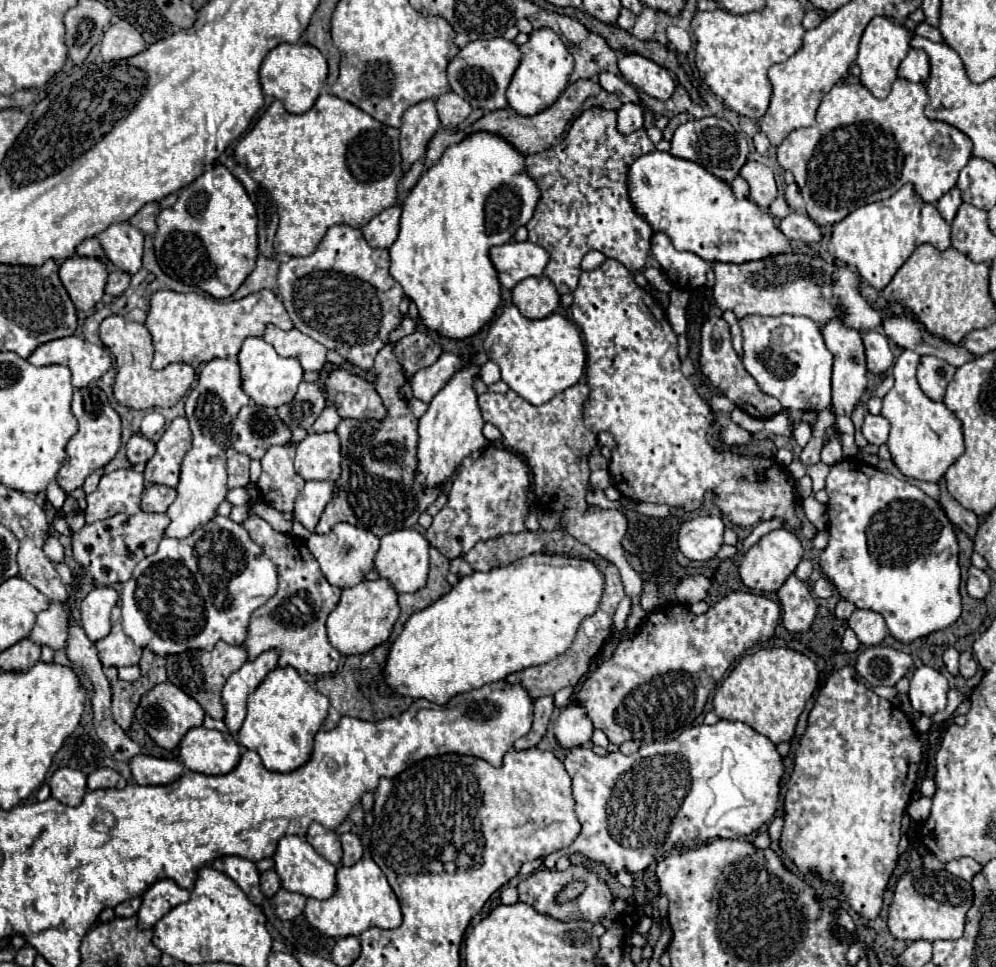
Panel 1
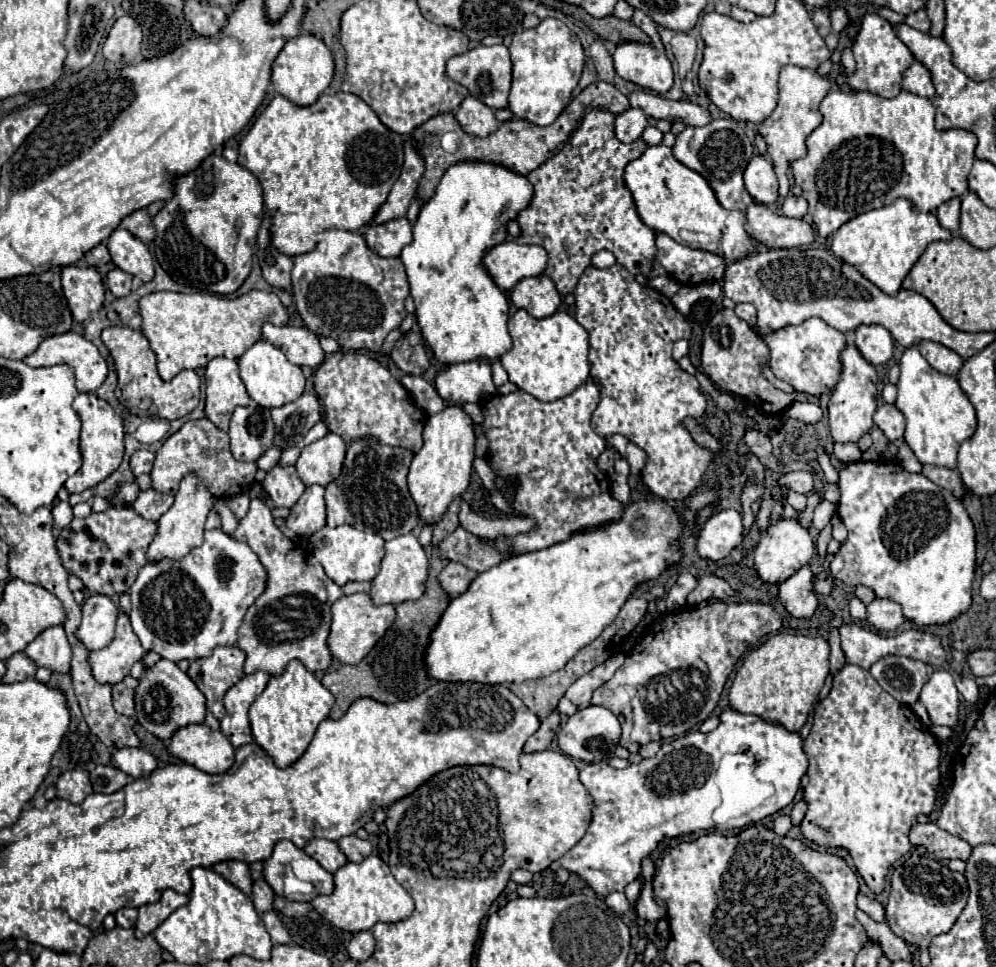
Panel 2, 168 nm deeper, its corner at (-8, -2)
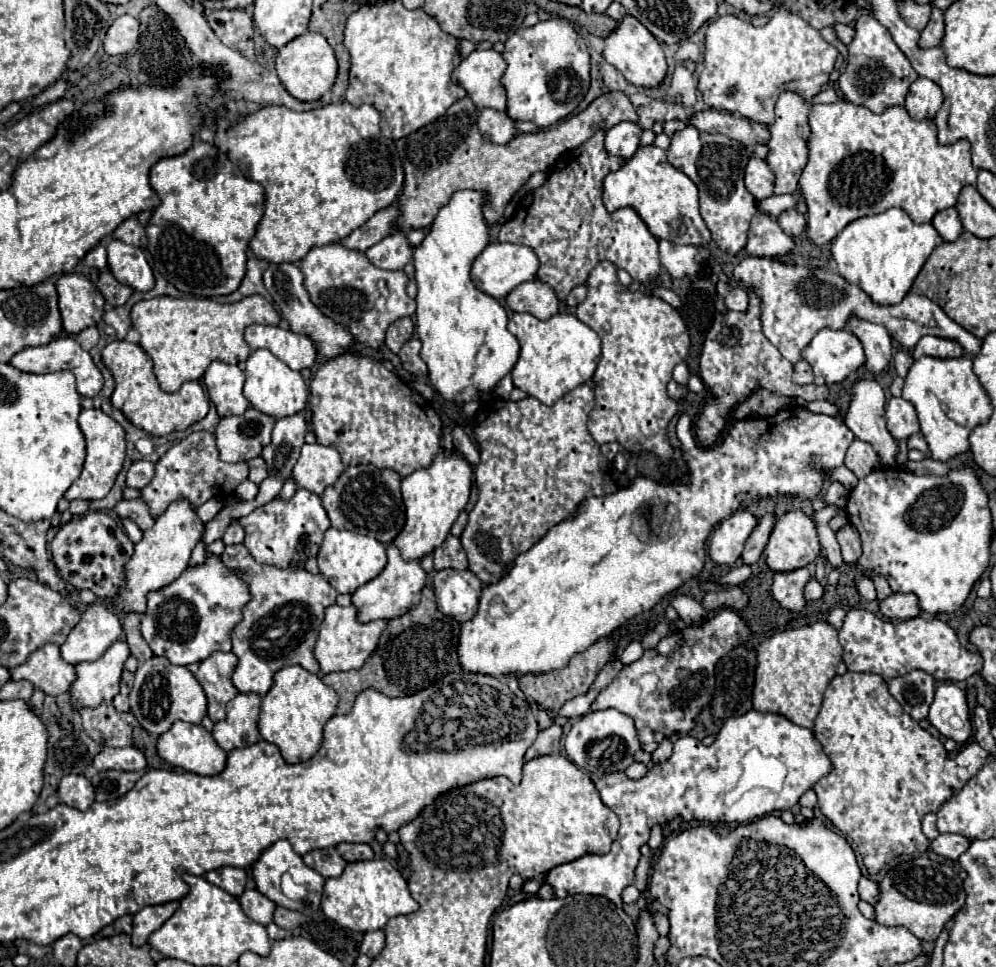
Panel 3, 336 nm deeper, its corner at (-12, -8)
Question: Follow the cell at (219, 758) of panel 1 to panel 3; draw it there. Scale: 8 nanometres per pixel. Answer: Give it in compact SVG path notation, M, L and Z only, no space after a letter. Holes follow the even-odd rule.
M175 722L175 726L171 726L167 734L161 734L157 742L157 752L167 764L201 776L221 774L227 764L227 752L215 742L211 732L207 732L203 726L187 724L187 722Z

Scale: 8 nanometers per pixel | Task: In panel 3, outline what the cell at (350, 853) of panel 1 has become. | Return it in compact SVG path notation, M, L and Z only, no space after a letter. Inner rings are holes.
M339 844L337 850L347 862L373 860L373 850L371 850L369 844Z

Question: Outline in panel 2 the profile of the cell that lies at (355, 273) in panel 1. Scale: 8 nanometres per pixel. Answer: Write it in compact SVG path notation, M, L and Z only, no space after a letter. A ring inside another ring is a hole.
M327 230L327 232L323 232L321 238L319 238L319 242L317 242L317 246L315 246L311 252L299 254L299 256L295 258L295 266L293 266L293 272L291 272L291 280L293 280L293 300L295 300L295 306L297 306L297 310L299 310L301 318L303 318L303 322L305 322L305 326L307 326L311 332L315 332L317 336L331 336L331 338L335 338L345 350L369 350L369 352L379 352L379 350L381 350L381 344L383 344L383 340L385 340L385 336L387 336L391 330L395 330L395 328L401 324L401 320L407 316L403 302L405 302L405 298L409 296L409 282L407 282L407 274L405 274L403 262L401 262L399 258L381 258L381 256L377 256L377 254L367 246L363 234L359 234L359 232L347 232L347 230Z

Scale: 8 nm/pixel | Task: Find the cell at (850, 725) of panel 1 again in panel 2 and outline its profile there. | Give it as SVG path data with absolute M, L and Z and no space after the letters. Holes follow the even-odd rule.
M845 664L835 674L827 698L815 704L813 728L805 738L805 752L809 756L809 784L803 790L803 798L809 810L801 822L803 836L819 846L847 848L861 878L879 894L885 888L889 866L911 850L909 830L917 824L917 816L935 810L941 792L941 750L935 736L919 722L909 706L899 704L887 694L869 670Z

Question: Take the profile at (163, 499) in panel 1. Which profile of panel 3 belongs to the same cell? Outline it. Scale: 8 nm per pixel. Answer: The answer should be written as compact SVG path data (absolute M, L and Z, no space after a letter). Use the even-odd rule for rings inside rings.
M135 498L135 500L121 500L117 506L115 506L115 514L121 516L121 518L131 518L141 530L147 530L155 524L155 518L151 516L149 512L149 506L141 500L141 498Z

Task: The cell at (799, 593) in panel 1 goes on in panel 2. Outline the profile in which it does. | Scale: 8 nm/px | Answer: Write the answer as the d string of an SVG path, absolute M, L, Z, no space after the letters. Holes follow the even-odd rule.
M809 566L799 568L793 576L779 584L779 600L785 610L795 618L809 618L817 610L813 572Z

